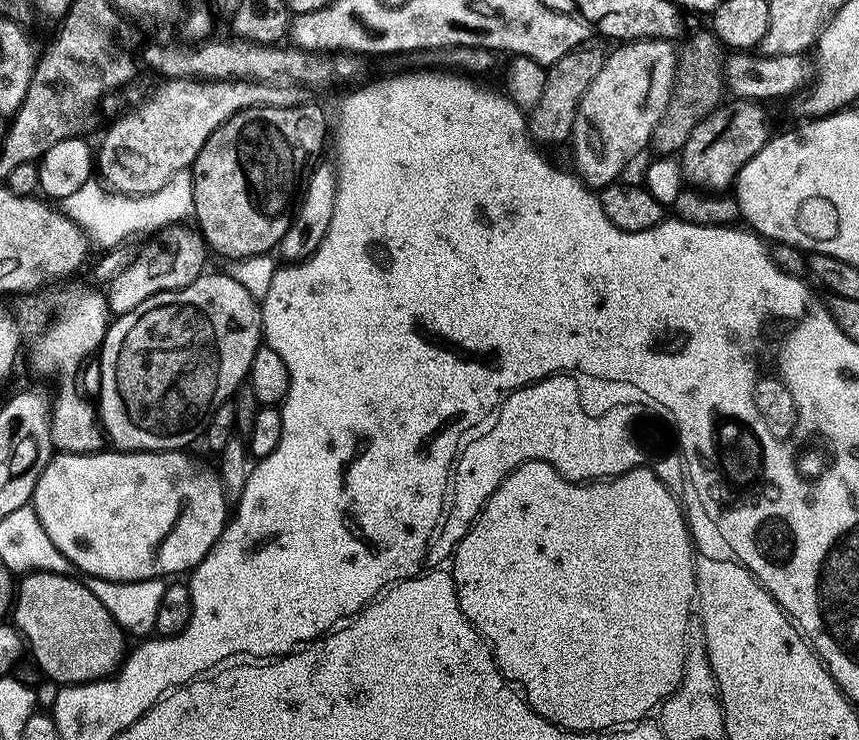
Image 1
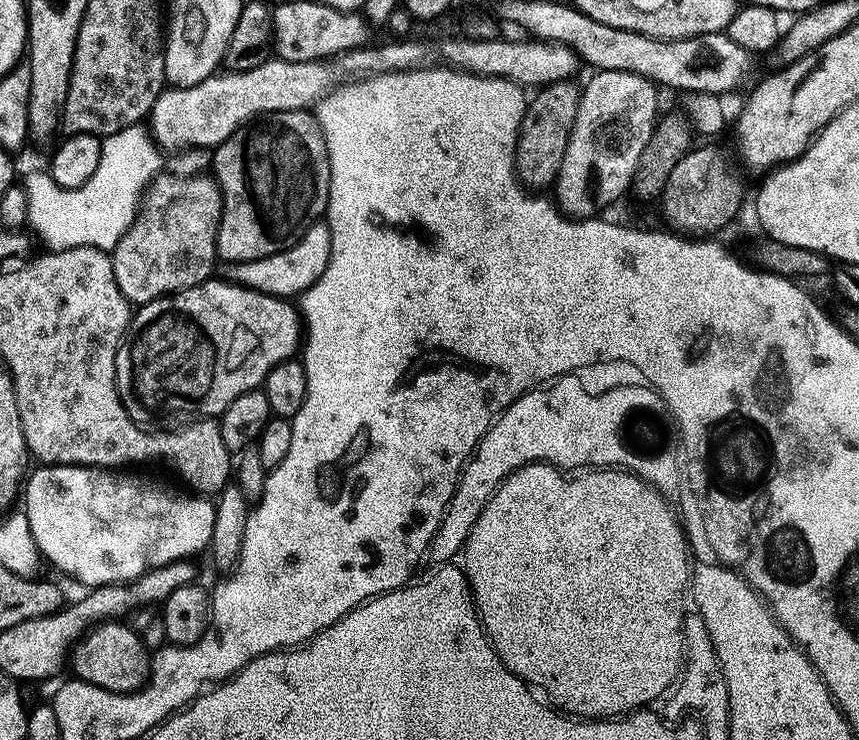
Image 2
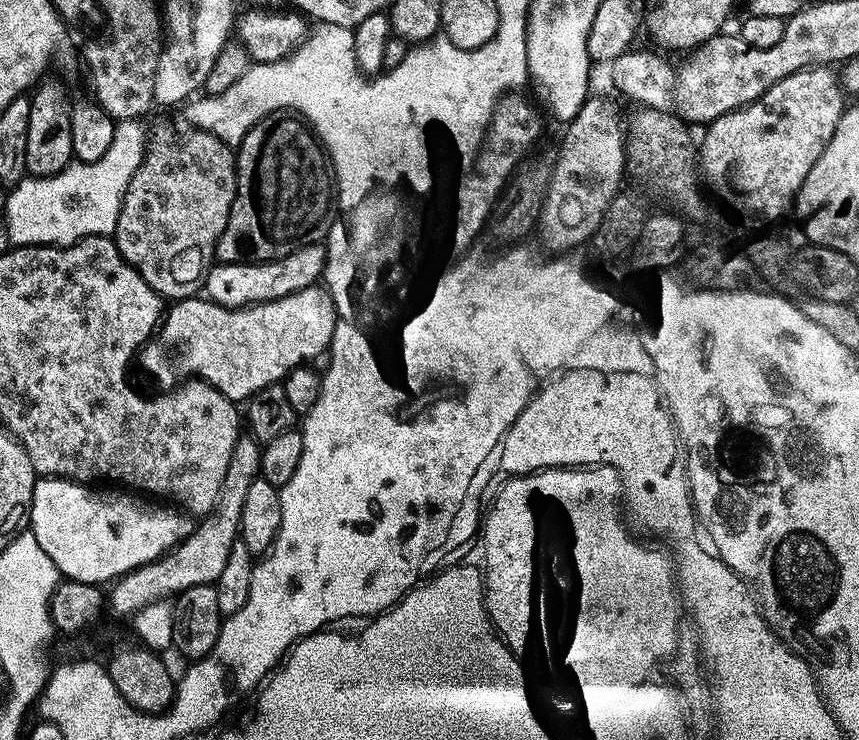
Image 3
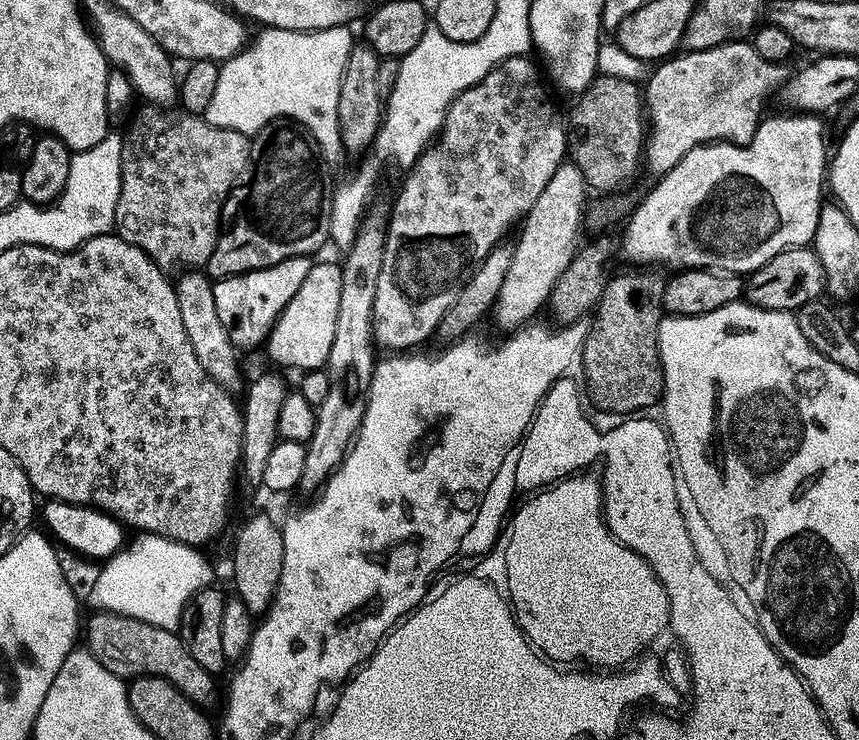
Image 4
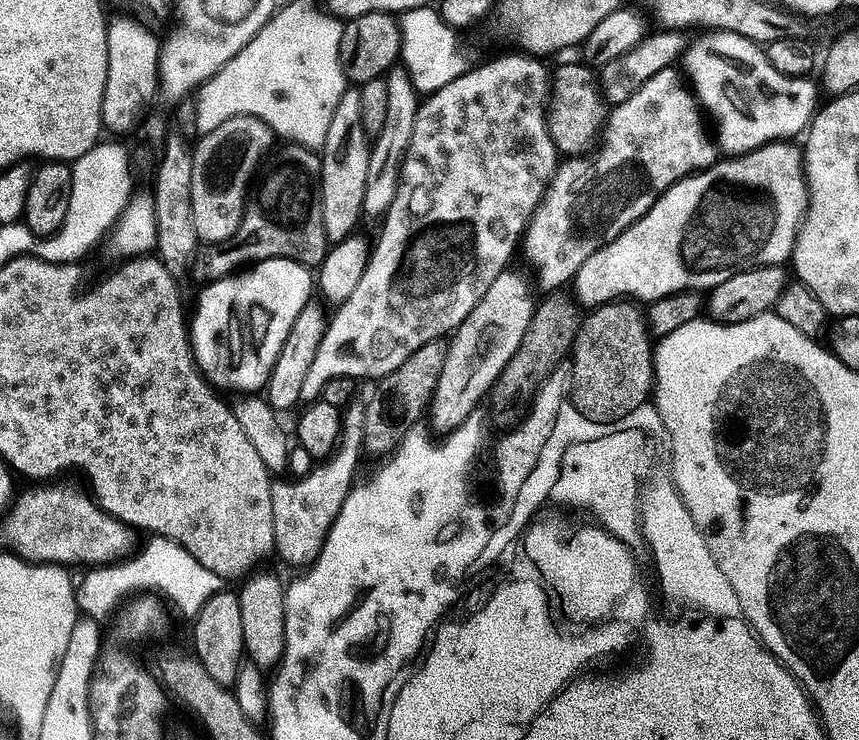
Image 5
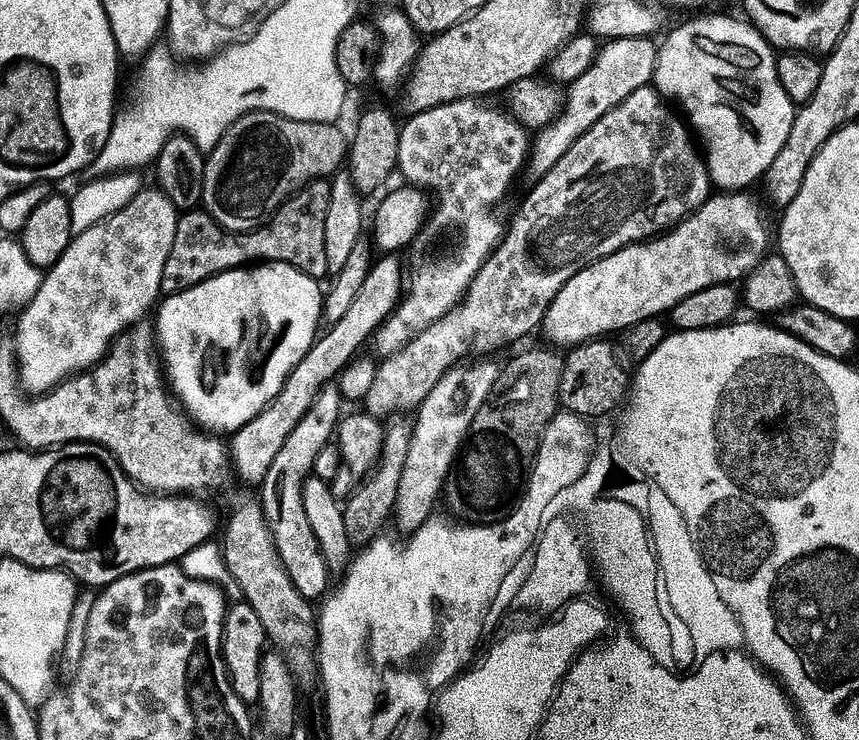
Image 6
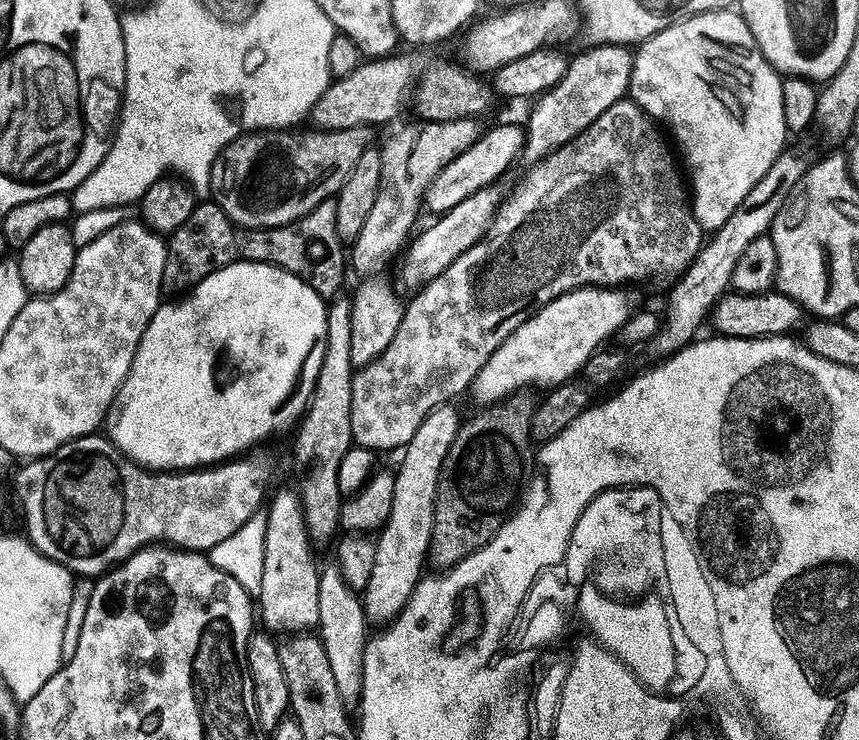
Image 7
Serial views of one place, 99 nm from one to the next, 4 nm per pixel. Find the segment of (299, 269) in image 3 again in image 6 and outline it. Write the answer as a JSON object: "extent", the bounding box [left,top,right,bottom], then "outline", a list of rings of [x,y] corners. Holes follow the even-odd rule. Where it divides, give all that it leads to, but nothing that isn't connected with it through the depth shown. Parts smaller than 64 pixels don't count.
{"extent":[154,262,325,434],"outline":[[[264,262],[259,266],[249,266],[234,272],[224,272],[220,276],[210,278],[206,282],[202,282],[193,288],[188,288],[176,296],[167,297],[159,305],[158,311],[160,310],[160,313],[157,314],[156,320],[154,319],[154,331],[158,341],[158,352],[162,357],[162,364],[166,369],[167,379],[170,381],[171,391],[174,393],[179,407],[185,413],[190,414],[191,419],[205,433],[224,434],[220,432],[228,432],[227,434],[235,434],[242,426],[246,426],[254,418],[258,418],[258,414],[265,412],[274,402],[274,398],[278,398],[278,394],[286,386],[292,371],[303,362],[306,354],[312,349],[313,344],[318,339],[318,331],[316,332],[316,330],[319,326],[322,326],[322,311],[325,299],[325,293],[322,290],[320,292],[320,287],[321,285],[317,281],[307,276],[306,273],[298,271],[294,266]]]}

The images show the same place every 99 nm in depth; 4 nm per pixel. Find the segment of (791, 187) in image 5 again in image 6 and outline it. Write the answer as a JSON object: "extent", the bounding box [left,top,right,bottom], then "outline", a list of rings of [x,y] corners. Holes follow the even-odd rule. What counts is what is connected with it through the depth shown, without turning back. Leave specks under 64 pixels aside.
{"extent":[542,190,770,350],"outline":[[[744,190],[712,194],[698,211],[677,224],[671,232],[642,244],[631,244],[618,254],[583,268],[566,283],[549,306],[542,325],[542,333],[544,332],[547,338],[545,341],[557,349],[571,350],[587,342],[610,336],[606,334],[618,334],[642,321],[671,313],[674,306],[684,298],[700,293],[710,286],[743,281],[770,252],[768,220],[764,217],[759,202],[754,197],[747,196],[748,194]]]}

